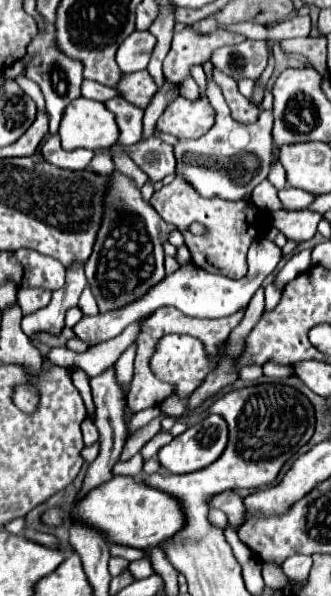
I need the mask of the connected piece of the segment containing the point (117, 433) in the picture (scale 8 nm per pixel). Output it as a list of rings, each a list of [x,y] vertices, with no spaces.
[[[109,368],[107,372],[95,376],[89,380],[91,382],[91,390],[93,390],[93,402],[95,402],[95,408],[97,408],[97,418],[95,418],[95,426],[99,430],[99,442],[101,442],[101,452],[99,452],[99,458],[95,462],[91,462],[89,470],[87,470],[87,476],[83,480],[83,488],[79,492],[79,498],[87,492],[87,490],[93,490],[95,486],[107,482],[107,478],[113,478],[111,474],[111,468],[117,464],[121,452],[123,452],[123,446],[125,446],[125,440],[127,440],[127,432],[125,432],[125,422],[123,422],[123,408],[125,408],[125,390],[117,384],[115,380],[115,372],[113,368]]]

